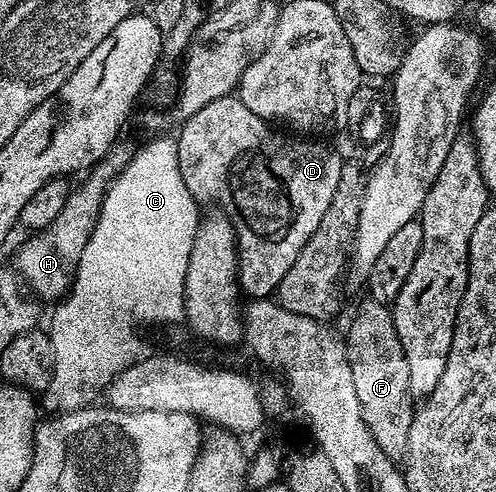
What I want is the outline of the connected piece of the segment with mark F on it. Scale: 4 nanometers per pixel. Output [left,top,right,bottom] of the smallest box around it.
[345,297,415,461]

